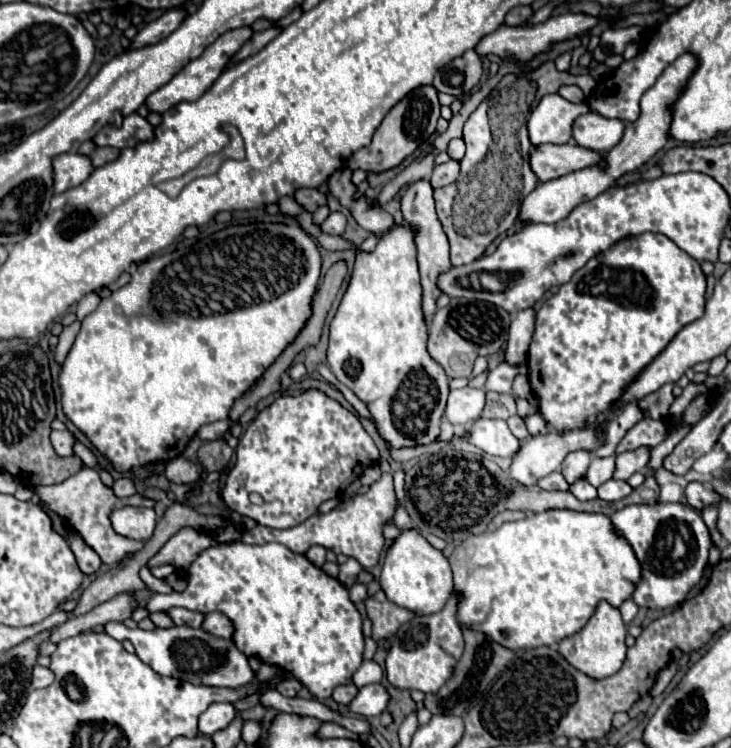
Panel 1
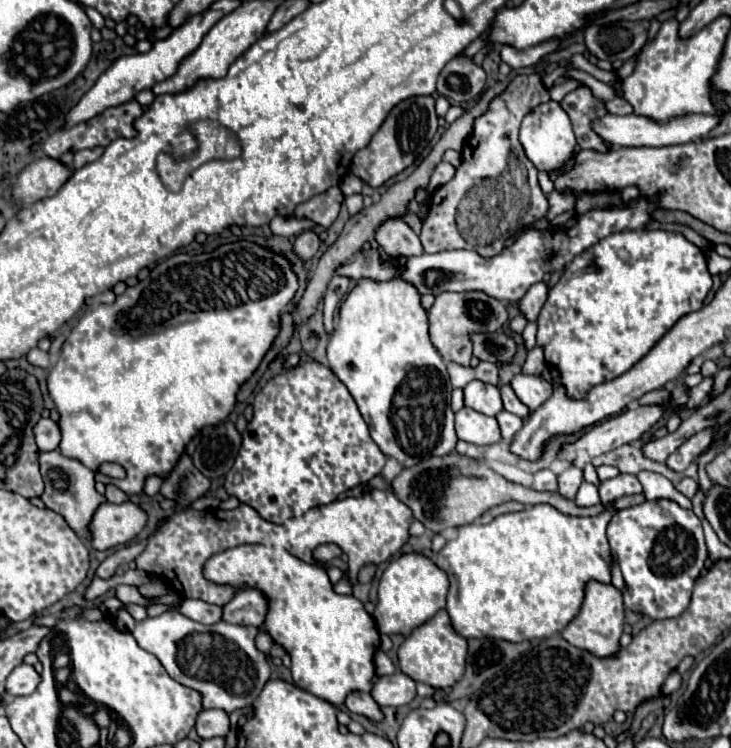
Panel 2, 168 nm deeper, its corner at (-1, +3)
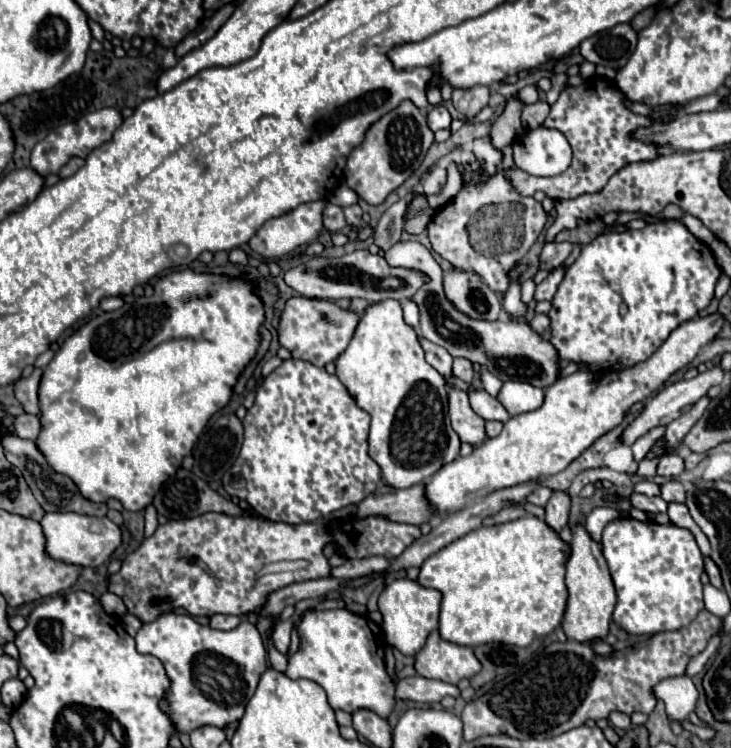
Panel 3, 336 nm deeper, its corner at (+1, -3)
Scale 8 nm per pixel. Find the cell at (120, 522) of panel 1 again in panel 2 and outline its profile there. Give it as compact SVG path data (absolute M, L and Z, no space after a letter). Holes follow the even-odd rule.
M133 502L101 504L89 522L89 546L95 550L109 550L127 544L139 536L147 522L147 514Z

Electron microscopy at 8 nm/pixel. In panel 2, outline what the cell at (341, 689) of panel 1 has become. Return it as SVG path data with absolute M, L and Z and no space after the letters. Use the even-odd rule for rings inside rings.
M353 692L353 694L349 694L345 706L347 706L349 712L361 714L361 716L365 716L371 722L381 722L383 720L383 712L381 712L379 704L367 692Z

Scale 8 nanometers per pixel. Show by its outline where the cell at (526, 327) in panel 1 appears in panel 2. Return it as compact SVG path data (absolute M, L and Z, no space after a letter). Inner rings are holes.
M537 282L527 290L527 294L521 298L521 312L527 316L527 320L537 320L547 300L547 294L549 294L549 288L545 282Z

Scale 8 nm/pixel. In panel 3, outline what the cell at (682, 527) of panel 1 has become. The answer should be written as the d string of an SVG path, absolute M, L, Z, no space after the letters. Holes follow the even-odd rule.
M617 518L605 526L601 544L603 556L609 564L617 588L617 606L613 620L629 634L657 634L665 630L679 630L703 610L703 584L699 580L703 572L703 556L691 530L681 528L673 522L657 524L649 520L639 522L633 518Z

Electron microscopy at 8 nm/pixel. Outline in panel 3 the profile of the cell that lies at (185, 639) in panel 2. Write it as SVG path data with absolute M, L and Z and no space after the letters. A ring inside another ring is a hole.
M167 612L161 614L155 622L143 624L135 640L137 640L137 652L159 658L167 670L171 688L165 700L161 702L161 708L171 714L171 720L175 722L179 732L191 732L207 724L217 728L227 728L229 724L239 722L239 718L243 718L243 710L247 702L255 694L255 686L259 684L259 678L267 670L267 652L261 634L255 628L255 624L251 624L247 618L243 618L243 622L235 630L225 632L225 630L213 630L209 626L203 626L195 622L191 616L179 616Z

